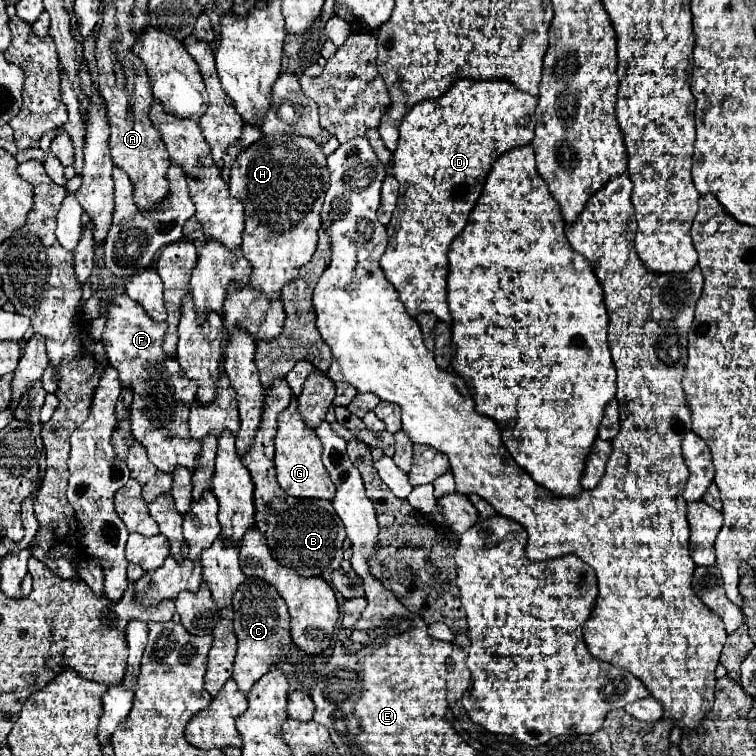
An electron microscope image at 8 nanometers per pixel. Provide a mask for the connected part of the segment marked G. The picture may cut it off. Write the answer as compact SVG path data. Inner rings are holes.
M292 400L278 416L278 432L274 438L276 444L276 478L280 488L294 498L318 498L318 500L332 500L336 486L332 484L324 464L322 464L322 444L320 438L314 434L312 428L306 426L298 412L298 402Z

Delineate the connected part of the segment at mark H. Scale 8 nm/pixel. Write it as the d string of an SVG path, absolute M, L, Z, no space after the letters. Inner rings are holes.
M274 134L262 136L256 144L248 146L240 156L234 158L230 168L230 192L244 204L244 230L242 230L242 252L252 264L250 284L266 294L280 292L284 284L292 282L300 268L308 264L316 250L320 210L324 196L330 186L330 170L326 166L324 152L308 136L298 134Z

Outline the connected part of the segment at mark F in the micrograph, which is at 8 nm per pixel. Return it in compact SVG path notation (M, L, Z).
M126 292L114 296L106 306L106 328L102 334L102 344L110 366L118 370L120 384L130 388L134 394L130 406L130 428L136 440L148 450L150 462L172 474L176 466L194 468L196 456L200 454L200 442L190 436L188 430L188 412L196 398L196 380L180 376L182 368L176 358L168 356L162 350L166 334L164 322L154 322L146 310L128 298Z

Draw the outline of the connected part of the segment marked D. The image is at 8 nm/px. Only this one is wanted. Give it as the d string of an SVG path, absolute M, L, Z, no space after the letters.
M462 78L452 88L436 98L418 102L400 124L398 150L394 154L392 174L400 182L400 200L392 214L388 232L388 248L382 256L382 270L388 282L396 288L406 312L418 316L420 312L434 312L438 320L452 322L446 300L446 274L448 274L448 248L452 240L464 230L468 214L472 212L486 176L500 154L526 146L534 138L534 108L536 98L518 90L510 80L474 80Z

